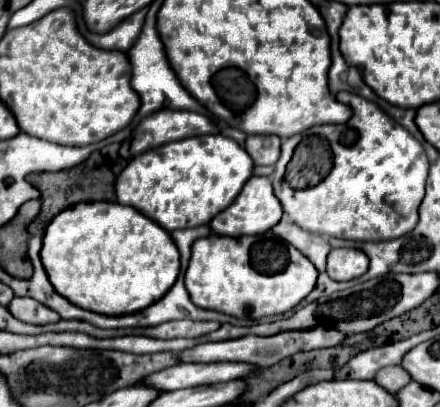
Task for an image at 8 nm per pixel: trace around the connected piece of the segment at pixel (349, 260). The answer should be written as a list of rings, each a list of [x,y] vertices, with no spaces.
[[[333,248],[327,260],[327,274],[333,280],[353,280],[367,272],[367,254],[357,248]]]

